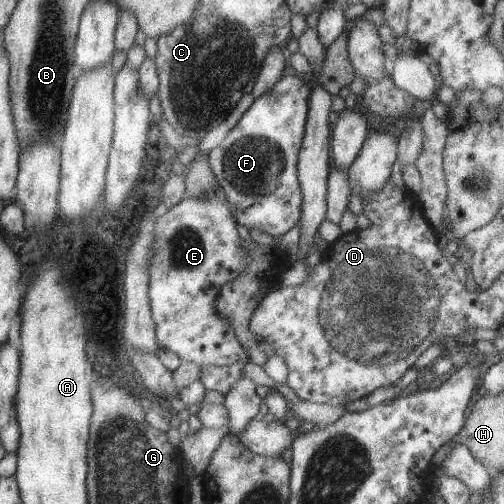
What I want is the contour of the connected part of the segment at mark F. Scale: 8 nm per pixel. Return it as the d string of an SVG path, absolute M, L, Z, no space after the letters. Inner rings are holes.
M292 75L282 76L267 92L261 93L247 107L217 146L207 153L207 160L218 188L229 202L235 222L247 230L258 229L272 237L281 237L297 225L301 216L301 193L297 182L297 156L304 135L311 82Z

